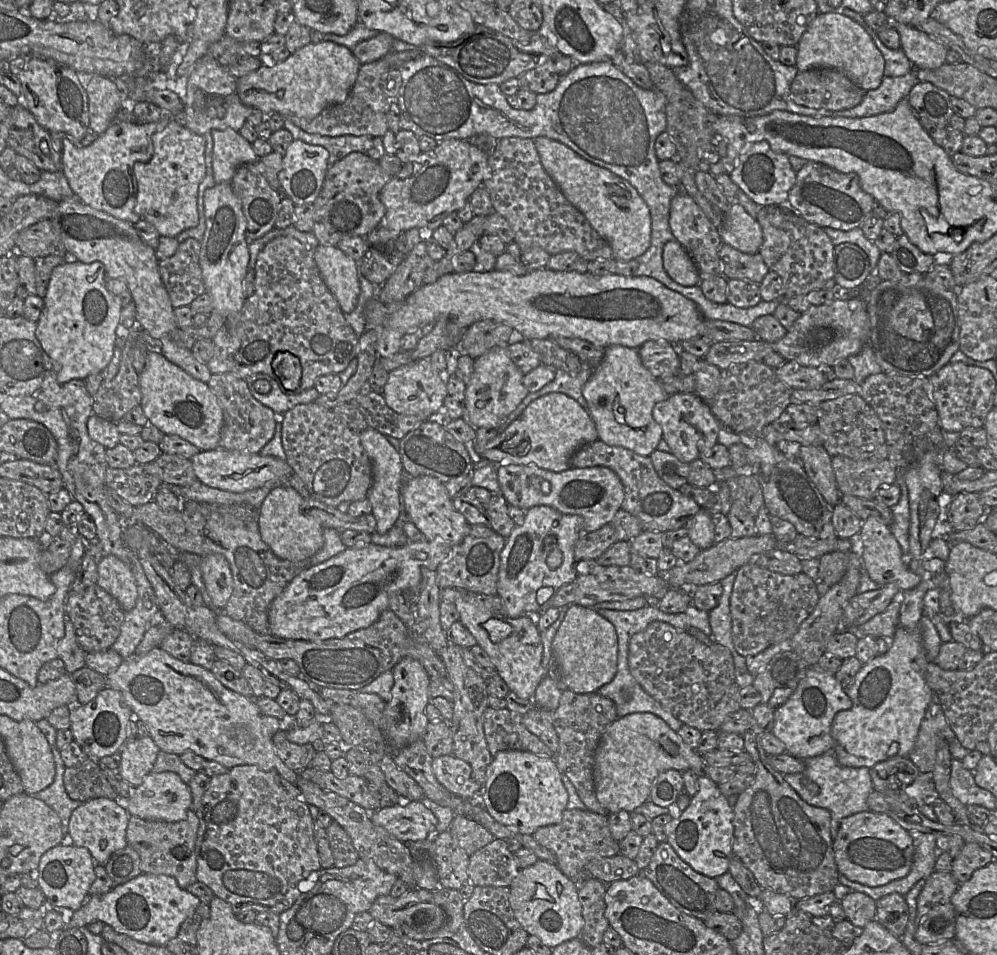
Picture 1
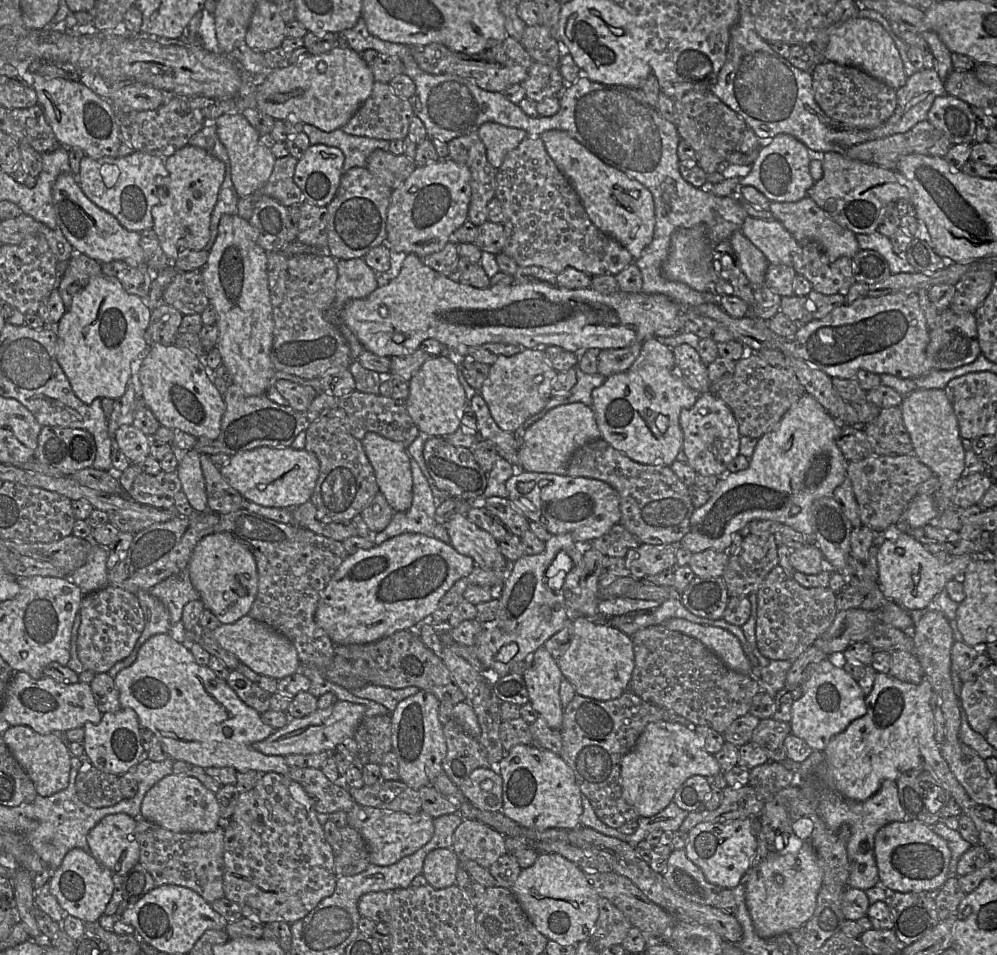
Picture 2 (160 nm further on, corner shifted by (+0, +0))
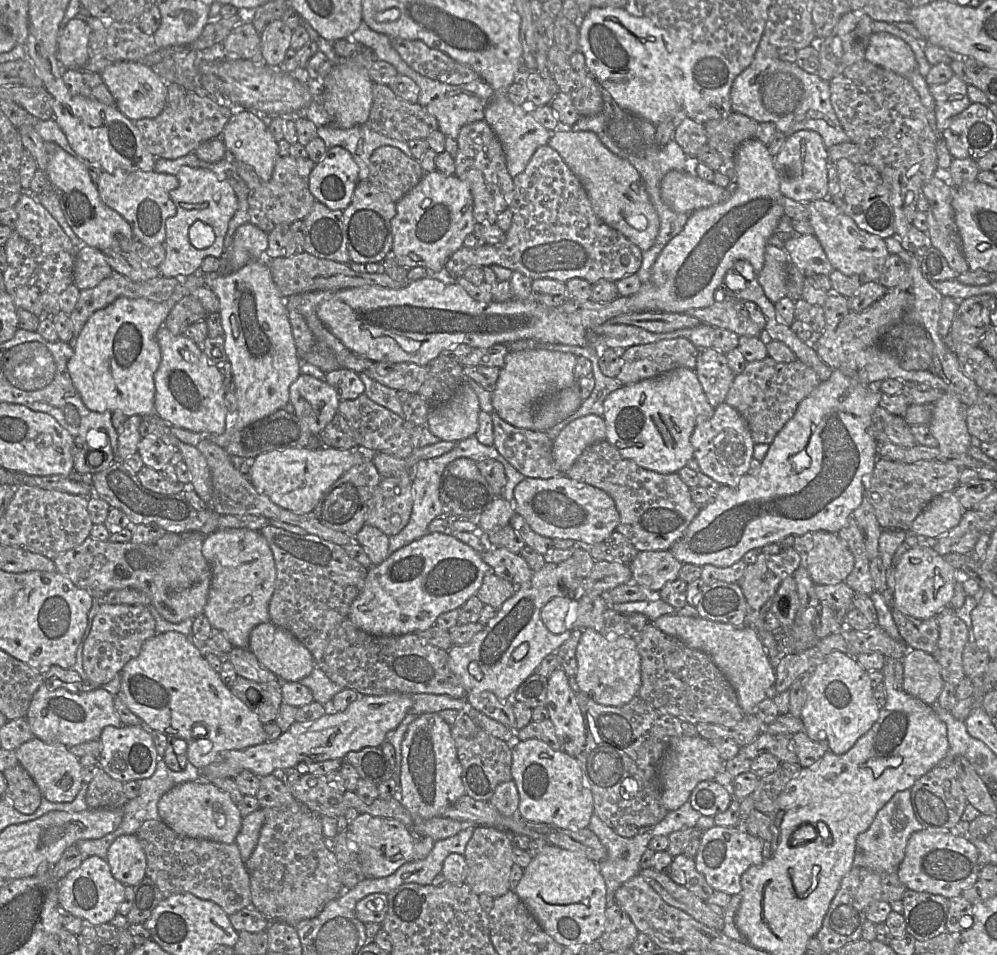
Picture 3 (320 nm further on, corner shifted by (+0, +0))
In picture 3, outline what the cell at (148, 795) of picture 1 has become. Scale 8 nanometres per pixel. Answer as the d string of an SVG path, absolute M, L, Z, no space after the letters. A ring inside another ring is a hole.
M210 781L185 782L175 786L159 800L158 812L159 819L183 837L226 844L235 843L243 819L230 795Z

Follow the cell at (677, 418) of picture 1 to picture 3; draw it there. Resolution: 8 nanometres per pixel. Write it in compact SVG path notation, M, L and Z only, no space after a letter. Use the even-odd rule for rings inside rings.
M726 402L715 407L711 418L696 424L691 435L693 457L703 474L720 485L735 487L740 478L747 474L753 458L755 442L744 417Z

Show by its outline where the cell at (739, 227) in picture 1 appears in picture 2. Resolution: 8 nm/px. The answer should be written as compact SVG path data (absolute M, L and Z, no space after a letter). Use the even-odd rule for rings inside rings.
M747 216L740 231L762 251L770 264L791 266L794 255L801 250L794 236L776 220Z

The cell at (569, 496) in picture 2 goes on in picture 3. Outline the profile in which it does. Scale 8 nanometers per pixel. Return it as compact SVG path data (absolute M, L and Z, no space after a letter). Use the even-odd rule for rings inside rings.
M566 474L549 479L525 477L513 491L516 513L521 515L531 529L541 536L551 539L572 539L587 545L603 542L616 531L620 516L614 500L602 489L575 481Z

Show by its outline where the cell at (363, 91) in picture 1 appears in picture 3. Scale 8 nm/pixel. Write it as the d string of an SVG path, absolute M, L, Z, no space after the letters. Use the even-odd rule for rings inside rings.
M377 83L373 84L373 104L365 124L383 136L404 142L426 139L432 132L439 130L437 119L424 107L399 98L388 85Z

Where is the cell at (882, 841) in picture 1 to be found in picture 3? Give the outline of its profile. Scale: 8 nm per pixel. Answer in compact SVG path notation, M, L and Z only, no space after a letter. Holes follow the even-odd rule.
M922 830L913 833L909 837L904 858L896 872L900 881L908 890L927 892L950 899L962 895L965 889L971 887L979 879L981 865L979 864L978 856L977 848L962 836L956 836L950 832Z

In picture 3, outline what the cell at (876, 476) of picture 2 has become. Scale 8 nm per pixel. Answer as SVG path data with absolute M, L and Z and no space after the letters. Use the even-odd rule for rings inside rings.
M878 458L871 475L866 480L865 493L883 530L907 531L935 497L944 492L954 492L960 485L961 470L962 468L949 461L904 463Z

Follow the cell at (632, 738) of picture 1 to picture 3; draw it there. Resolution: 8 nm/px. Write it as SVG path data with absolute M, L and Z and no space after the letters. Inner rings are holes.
M701 736L674 738L658 768L660 799L668 811L677 810L689 801L693 789L702 781L713 780L725 761L710 741Z

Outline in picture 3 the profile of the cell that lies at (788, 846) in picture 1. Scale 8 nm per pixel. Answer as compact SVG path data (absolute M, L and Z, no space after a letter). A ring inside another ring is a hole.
M763 729L754 741L741 747L740 752L750 760L753 760L763 753L771 753L781 763L798 763L792 736L786 734L770 734L763 731Z

